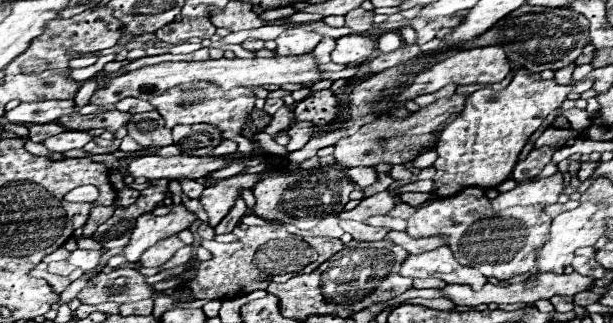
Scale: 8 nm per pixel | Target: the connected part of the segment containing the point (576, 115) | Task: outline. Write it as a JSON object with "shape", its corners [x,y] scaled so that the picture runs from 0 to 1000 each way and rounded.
{"shape":[[[946,334],[917,341],[914,353],[930,372],[930,390],[933,390],[940,409],[949,409],[949,402],[956,402],[959,384],[966,384],[966,359],[962,359],[956,341],[946,341]]]}

